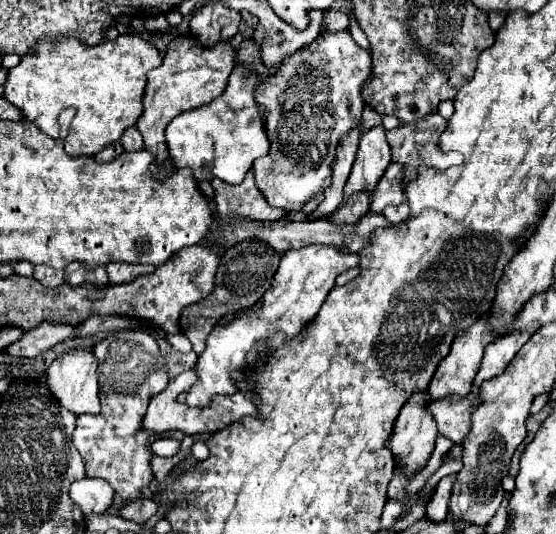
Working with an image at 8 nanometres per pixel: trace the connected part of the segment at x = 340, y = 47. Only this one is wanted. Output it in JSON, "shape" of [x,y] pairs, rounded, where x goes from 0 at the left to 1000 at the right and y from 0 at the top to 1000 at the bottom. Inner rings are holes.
{"shape":[[[628,58],[588,62],[563,77],[552,92],[538,92],[513,110],[513,122],[495,144],[480,144],[469,167],[462,167],[462,197],[477,204],[477,238],[487,264],[487,283],[480,294],[469,294],[455,305],[462,354],[473,361],[477,376],[491,388],[513,395],[541,395],[545,380],[567,369],[574,358],[585,358],[595,343],[595,305],[603,298],[603,275],[617,249],[642,238],[649,227],[653,185],[649,155],[667,140],[667,103],[660,92],[649,92]]]}

